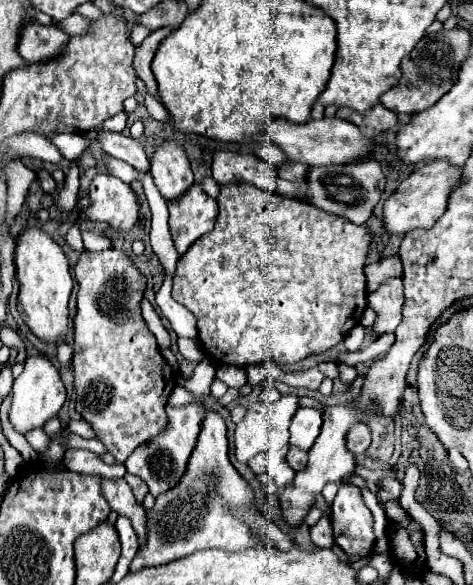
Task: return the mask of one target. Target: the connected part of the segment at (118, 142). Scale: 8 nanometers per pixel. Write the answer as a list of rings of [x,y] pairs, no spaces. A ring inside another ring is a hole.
[[[104,131],[104,133],[100,133],[98,141],[102,143],[104,151],[110,153],[112,157],[130,163],[130,165],[132,165],[134,169],[138,169],[140,173],[148,173],[150,161],[148,161],[148,157],[146,157],[144,147],[142,147],[136,139],[126,137],[126,135],[122,135],[122,133]]]

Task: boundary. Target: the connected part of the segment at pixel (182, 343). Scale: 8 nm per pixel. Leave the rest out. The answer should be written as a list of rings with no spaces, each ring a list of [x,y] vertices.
[[[178,339],[178,349],[180,349],[182,357],[186,357],[188,361],[202,361],[204,359],[198,339]]]

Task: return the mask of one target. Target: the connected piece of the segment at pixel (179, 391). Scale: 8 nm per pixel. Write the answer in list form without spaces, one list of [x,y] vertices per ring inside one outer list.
[[[176,387],[168,399],[170,405],[184,405],[184,403],[190,403],[192,401],[192,393],[186,391],[184,387]]]

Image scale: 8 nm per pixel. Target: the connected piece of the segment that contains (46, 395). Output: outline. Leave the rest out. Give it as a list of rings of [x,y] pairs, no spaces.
[[[34,355],[26,359],[24,373],[14,381],[14,395],[12,395],[12,407],[10,407],[8,419],[20,435],[26,435],[28,431],[44,427],[46,421],[56,417],[64,401],[66,401],[66,389],[60,379],[60,373],[46,357]]]

